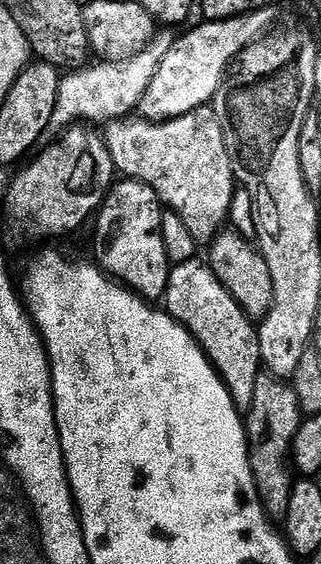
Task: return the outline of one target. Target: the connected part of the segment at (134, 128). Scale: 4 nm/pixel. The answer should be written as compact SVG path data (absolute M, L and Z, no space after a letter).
M214 106L198 107L193 109L193 113L162 121L142 117L113 119L106 124L105 138L116 172L154 189L164 208L182 217L185 225L189 225L189 233L193 233L195 240L210 241L219 234L231 214L231 202L237 190L237 180L231 168L231 158L223 144L221 121L217 121Z

